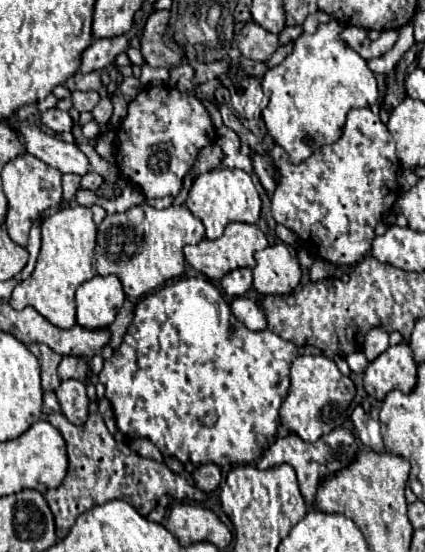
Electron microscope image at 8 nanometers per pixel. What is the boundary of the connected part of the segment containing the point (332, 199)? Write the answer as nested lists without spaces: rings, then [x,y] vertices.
[[[352,109],[346,117],[340,139],[332,145],[322,147],[318,153],[298,165],[292,165],[288,161],[288,155],[280,145],[274,145],[270,155],[282,175],[280,185],[276,187],[272,197],[272,215],[276,223],[282,223],[300,239],[304,239],[302,243],[312,257],[324,259],[332,265],[358,265],[370,251],[376,225],[380,223],[383,214],[392,210],[400,192],[396,179],[400,171],[396,143],[380,117],[374,115],[370,109]]]

